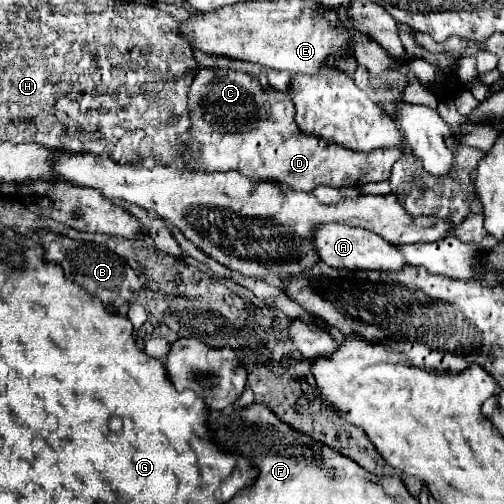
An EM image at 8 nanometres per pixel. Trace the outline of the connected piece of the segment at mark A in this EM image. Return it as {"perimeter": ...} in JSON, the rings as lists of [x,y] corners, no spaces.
{"perimeter":[[[322,224],[316,232],[312,232],[314,248],[318,252],[318,258],[332,266],[332,268],[344,268],[344,270],[400,270],[406,262],[402,254],[386,240],[382,240],[378,234],[368,232],[364,228],[354,228],[346,224]]]}

